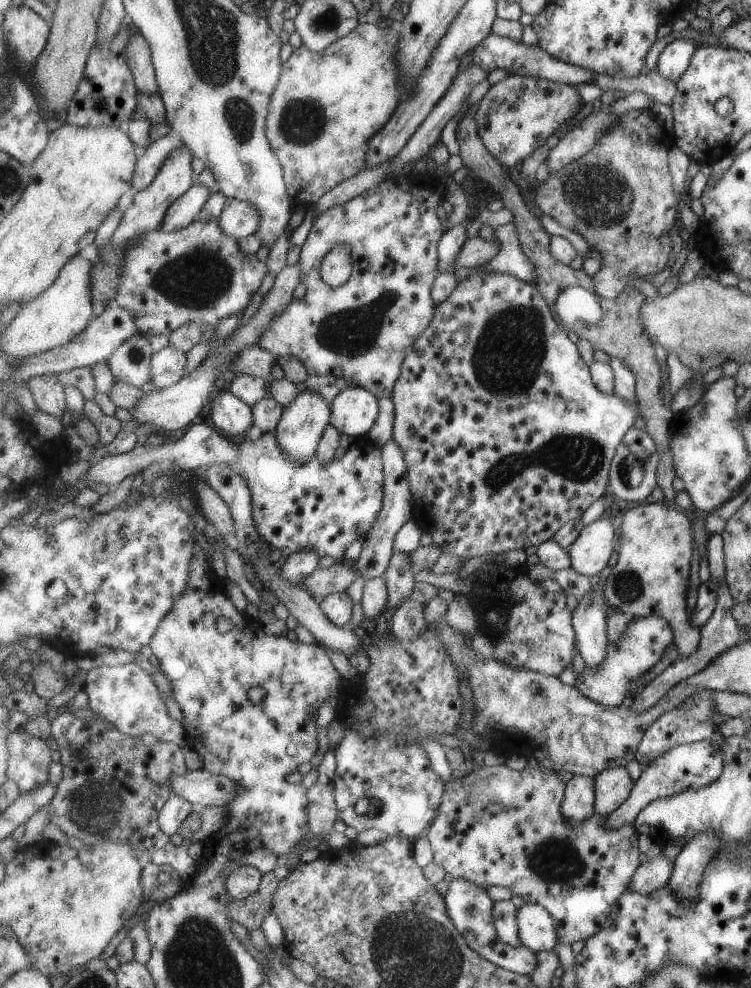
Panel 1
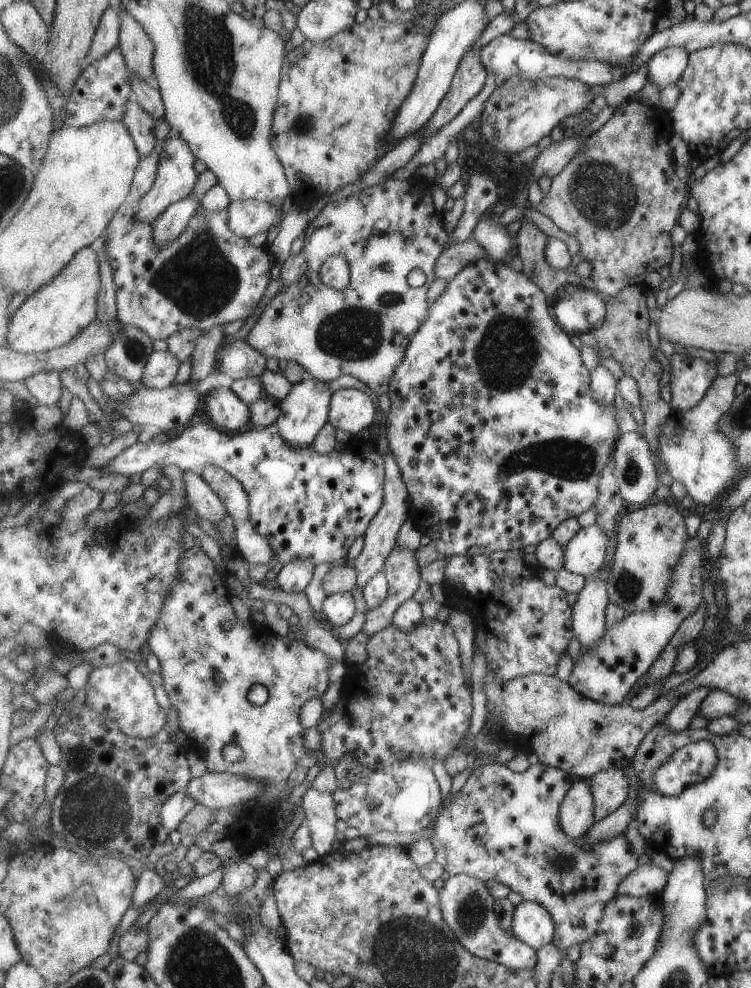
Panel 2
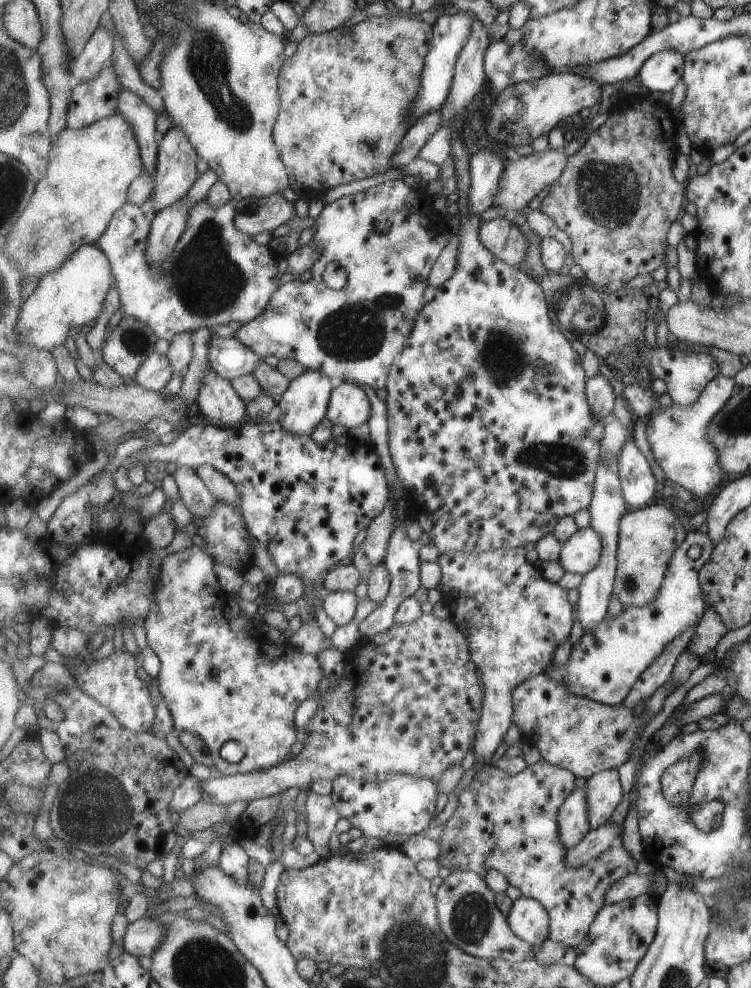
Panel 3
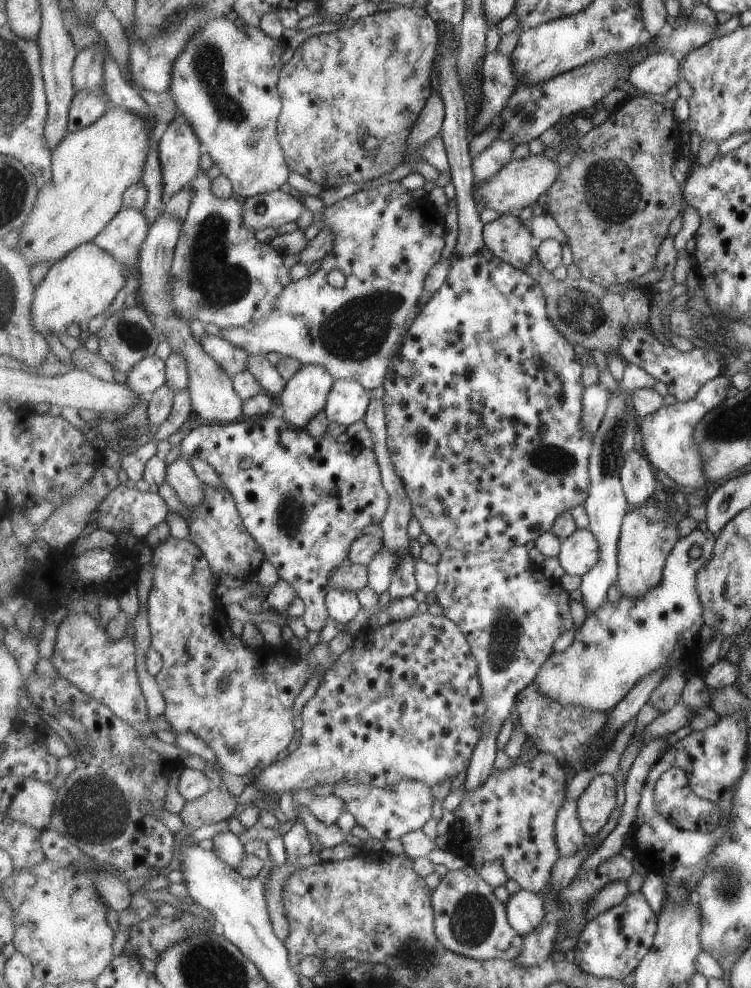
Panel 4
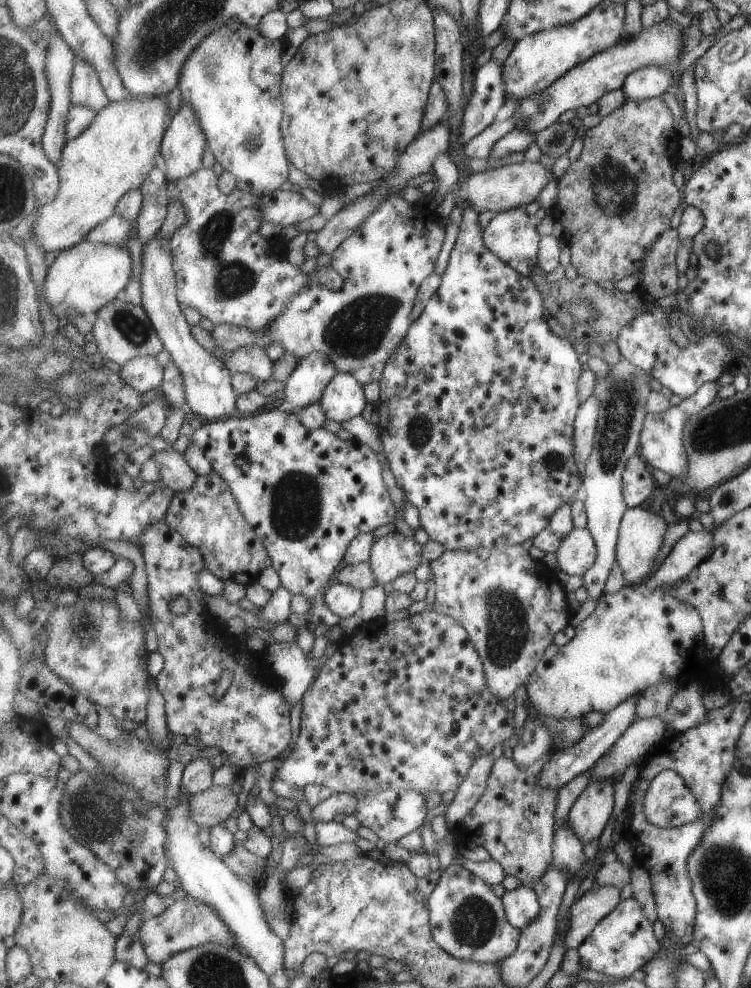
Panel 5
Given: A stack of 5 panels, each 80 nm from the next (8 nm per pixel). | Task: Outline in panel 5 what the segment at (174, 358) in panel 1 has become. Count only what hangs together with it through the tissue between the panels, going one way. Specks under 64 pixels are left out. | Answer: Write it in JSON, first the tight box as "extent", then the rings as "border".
{"extent":[120,355,166,394],"border":[[[141,355],[120,367],[125,384],[145,394],[153,388],[161,388],[166,368],[153,355]]]}

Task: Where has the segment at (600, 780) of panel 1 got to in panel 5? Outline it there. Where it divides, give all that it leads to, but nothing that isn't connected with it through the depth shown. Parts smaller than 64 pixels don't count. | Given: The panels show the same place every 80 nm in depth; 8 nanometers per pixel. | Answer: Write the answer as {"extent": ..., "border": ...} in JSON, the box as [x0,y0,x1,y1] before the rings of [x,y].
{"extent":[568,780,615,844],"border":[[[609,780],[591,782],[574,802],[568,818],[571,828],[581,836],[583,844],[600,840],[603,832],[613,820],[611,812],[615,806],[614,782]]]}

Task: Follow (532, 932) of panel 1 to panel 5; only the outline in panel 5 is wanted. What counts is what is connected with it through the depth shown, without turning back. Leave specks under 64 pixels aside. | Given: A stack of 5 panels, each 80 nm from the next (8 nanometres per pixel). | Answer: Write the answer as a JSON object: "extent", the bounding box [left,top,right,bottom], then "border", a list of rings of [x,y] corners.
{"extent":[502,884,543,930],"border":[[[523,884],[507,891],[502,900],[509,923],[519,930],[529,926],[543,910],[537,892]]]}

